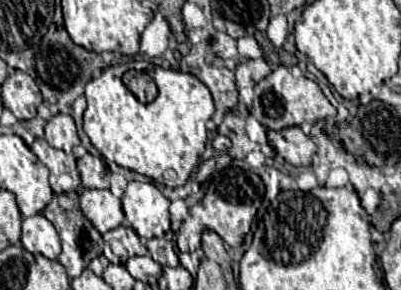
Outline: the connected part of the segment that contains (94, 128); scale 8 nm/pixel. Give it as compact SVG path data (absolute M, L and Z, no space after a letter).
M116 64L116 66L106 66L102 74L86 84L86 100L88 108L84 112L84 132L92 140L94 148L106 158L116 162L122 168L134 170L138 174L148 176L156 184L162 186L184 186L192 170L198 166L200 154L204 152L206 140L208 140L208 130L206 122L214 114L214 102L210 90L192 74L184 74L178 70L164 70L160 66L154 68L154 82L158 86L158 96L154 102L140 104L136 96L124 86L122 76L124 72L130 70L128 64Z

